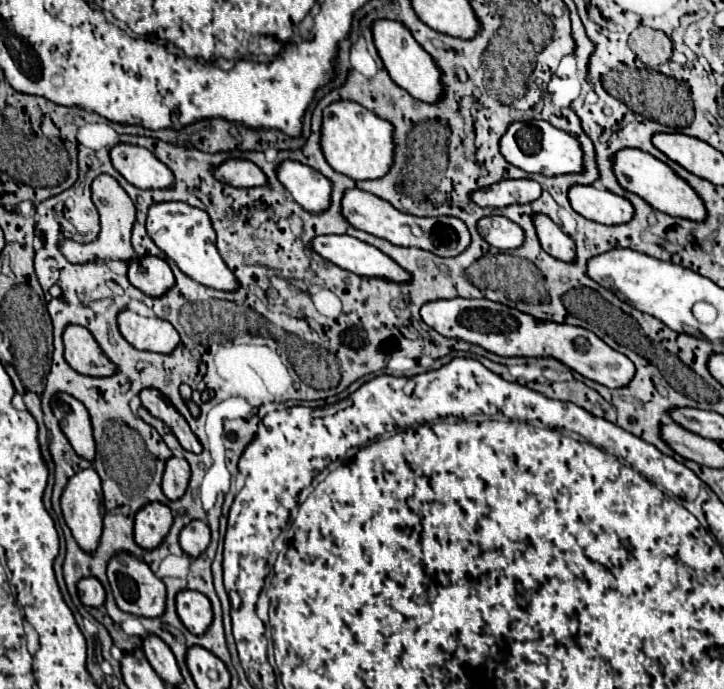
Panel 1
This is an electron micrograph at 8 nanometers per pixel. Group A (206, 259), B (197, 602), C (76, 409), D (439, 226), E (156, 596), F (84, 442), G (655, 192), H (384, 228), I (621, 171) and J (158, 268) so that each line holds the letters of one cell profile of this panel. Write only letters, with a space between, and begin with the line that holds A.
A
B
C F
D H
E
G I
J

